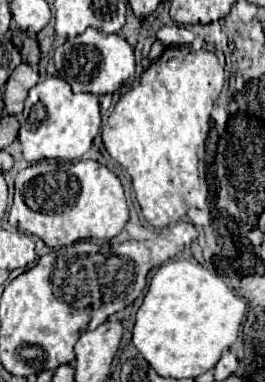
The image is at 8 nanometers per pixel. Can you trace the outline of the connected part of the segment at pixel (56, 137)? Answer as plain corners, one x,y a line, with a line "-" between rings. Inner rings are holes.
47,77
37,83
25,101
23,113
17,115
21,129
19,141
23,145
23,157
29,163
41,159
79,159
83,157
93,143
93,137
101,129
99,101
93,93
73,93
71,85
61,77

